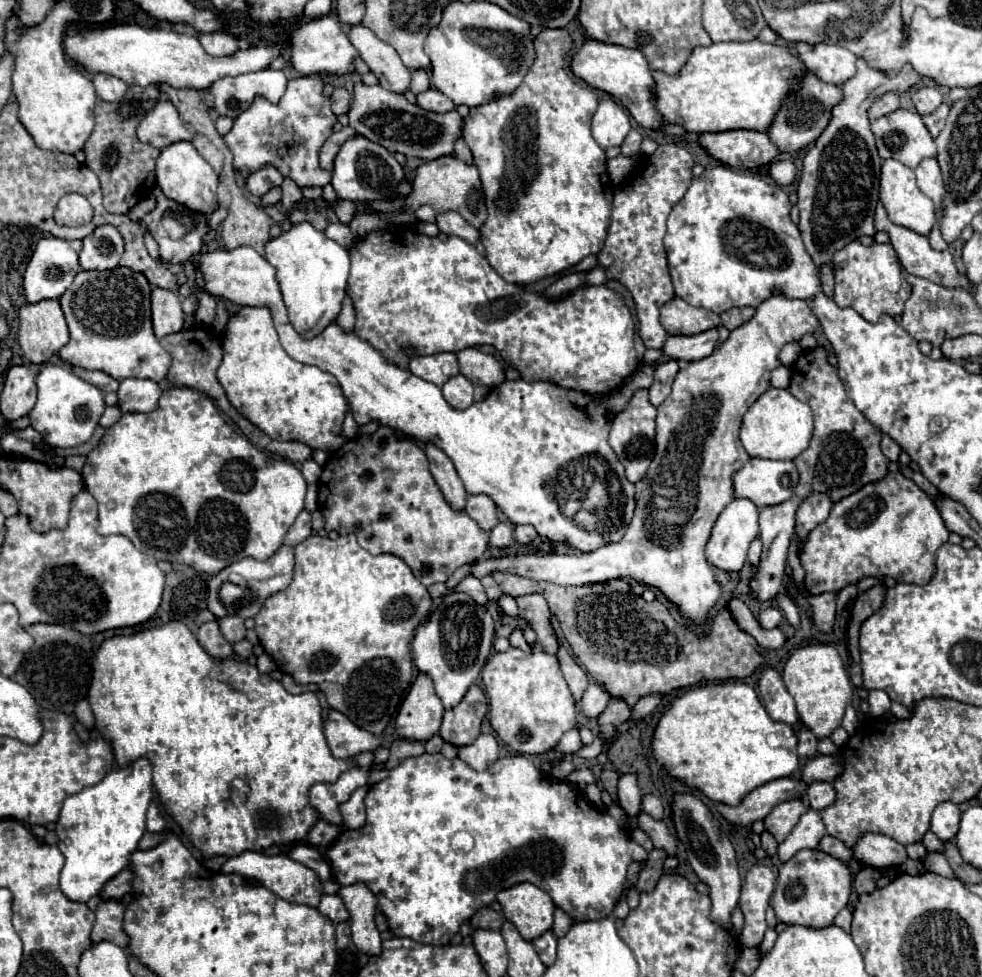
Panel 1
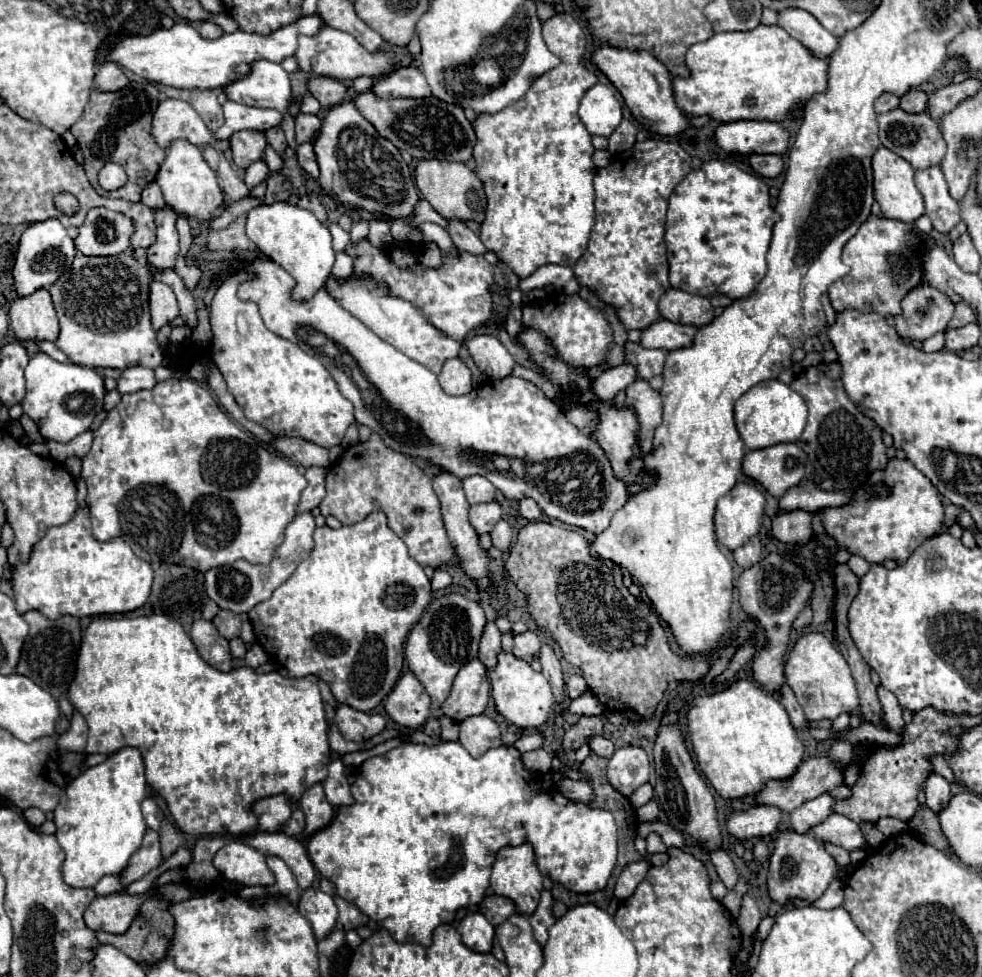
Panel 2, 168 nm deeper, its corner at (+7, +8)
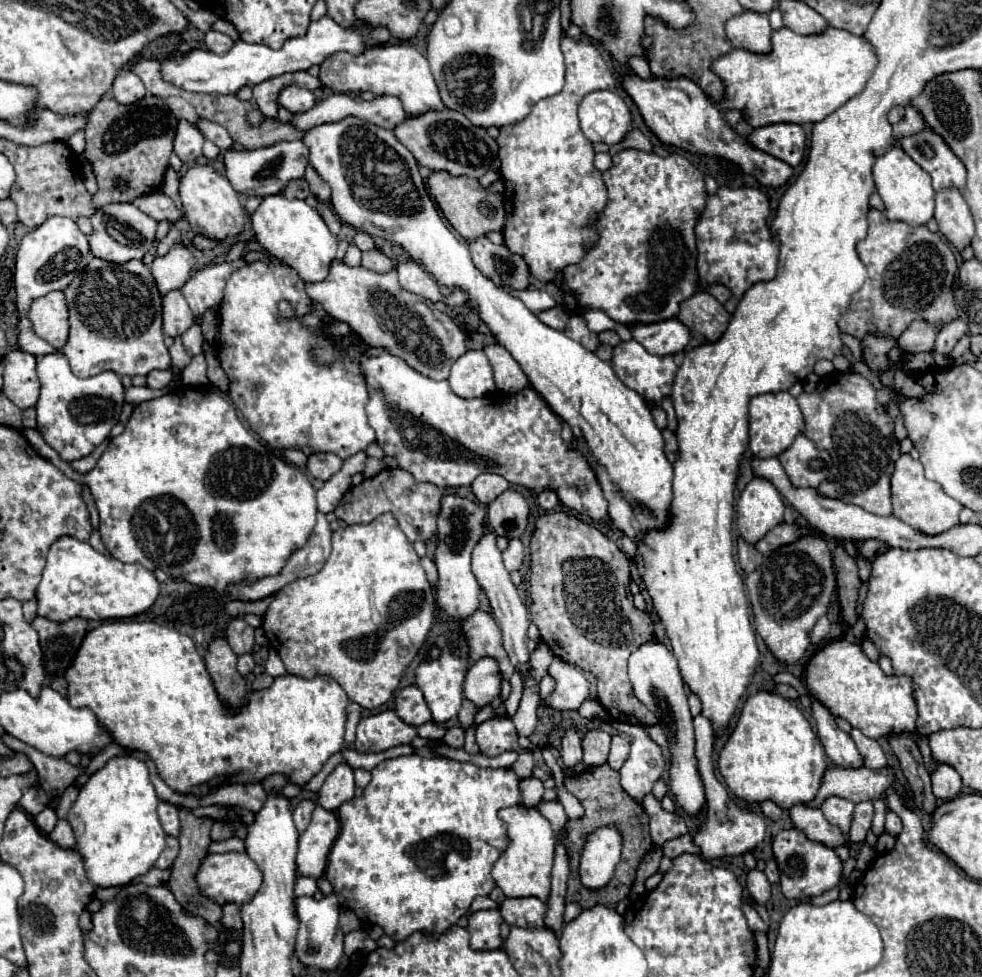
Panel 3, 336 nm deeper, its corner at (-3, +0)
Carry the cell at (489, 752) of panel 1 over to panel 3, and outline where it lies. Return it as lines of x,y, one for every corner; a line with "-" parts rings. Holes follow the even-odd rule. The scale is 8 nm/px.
509,716
489,718
477,726
477,744
485,756
497,756
507,750
521,750
519,734

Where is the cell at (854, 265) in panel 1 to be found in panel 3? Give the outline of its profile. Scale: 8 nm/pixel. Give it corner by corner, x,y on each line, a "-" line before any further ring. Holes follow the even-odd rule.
871,208
867,214
869,220
869,232
863,240
857,242
857,252
859,258
863,260
869,276
863,284
863,288
853,296
853,302
849,310
841,316
839,328
845,334
851,334
855,338
865,338
867,334
875,332
875,336
901,336
901,332
907,330
907,326
913,320
925,320
931,322
935,328
943,328
947,322
957,318
957,308
955,308
955,296
953,288
957,284
955,274
957,274
957,262
955,256
949,248
949,244
939,236
929,232
927,226
909,226
905,222
891,222
885,218
883,212

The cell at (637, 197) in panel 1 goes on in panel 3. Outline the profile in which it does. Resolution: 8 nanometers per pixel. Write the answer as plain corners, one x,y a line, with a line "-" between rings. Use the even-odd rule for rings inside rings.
621,150
611,160
611,168
603,172
607,204
591,224
591,228
595,228
597,232
597,242
591,246
583,244
583,248
587,250
585,256
581,258
581,262
565,266
561,270
561,284
565,292
571,292
581,306
603,310
615,322
627,326
635,322
661,322
675,318
679,304
699,290
695,226
705,210
707,200
703,174
679,154
661,158
657,154
647,154
641,150

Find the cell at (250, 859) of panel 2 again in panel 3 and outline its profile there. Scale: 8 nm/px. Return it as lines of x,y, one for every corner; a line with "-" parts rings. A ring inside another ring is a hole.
227,852
227,854
207,854
203,862
199,864
199,870
195,874
199,890
203,890
203,896
211,898
215,904
223,906
227,902
235,902
237,906
249,902
255,892
261,886
261,872
255,866
255,862
247,854
239,852

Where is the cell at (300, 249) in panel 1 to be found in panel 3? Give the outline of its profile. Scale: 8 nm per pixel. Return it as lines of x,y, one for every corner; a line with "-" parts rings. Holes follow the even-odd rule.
283,194
265,196
263,202
259,204
259,208
253,212
251,224
253,224
255,238
259,240
259,244
269,254
273,254
281,262
285,262
287,266
297,270
301,280
321,282
327,276
329,266
335,260
337,238
329,232
327,224
319,216
319,212
313,210
309,204
305,204
303,200
297,200
297,198
289,200

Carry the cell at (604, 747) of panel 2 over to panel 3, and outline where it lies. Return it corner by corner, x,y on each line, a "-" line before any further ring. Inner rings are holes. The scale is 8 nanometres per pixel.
615,734
611,740
611,752
609,752
609,766
613,770
619,770
623,766
623,762
629,756
629,740
623,734

